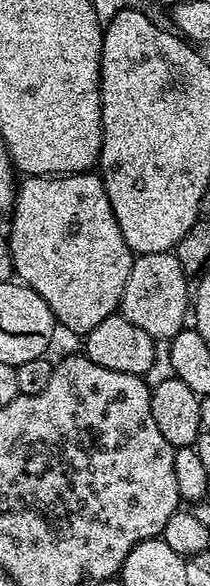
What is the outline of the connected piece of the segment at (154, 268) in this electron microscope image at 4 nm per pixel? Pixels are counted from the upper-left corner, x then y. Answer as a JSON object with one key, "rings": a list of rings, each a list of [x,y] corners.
{"rings":[[[173,252],[137,256],[131,266],[131,274],[127,274],[127,286],[123,290],[119,312],[127,318],[127,322],[135,322],[139,330],[147,330],[154,340],[170,341],[175,334],[179,334],[187,324],[185,315],[191,312],[191,280],[185,274],[179,258]]]}

